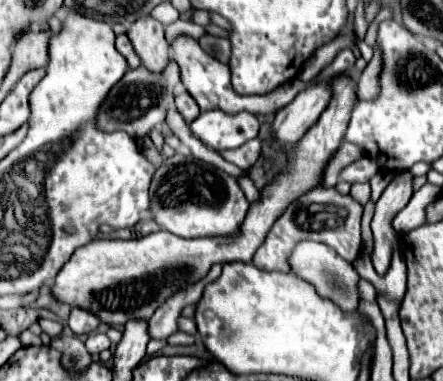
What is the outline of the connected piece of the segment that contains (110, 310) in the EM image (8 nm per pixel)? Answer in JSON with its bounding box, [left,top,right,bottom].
[54,76,358,324]

